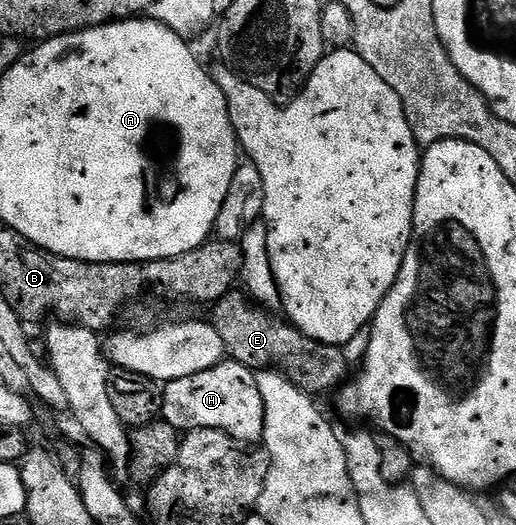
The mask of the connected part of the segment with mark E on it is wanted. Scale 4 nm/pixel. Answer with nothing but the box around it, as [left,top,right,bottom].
[210,289,350,397]

